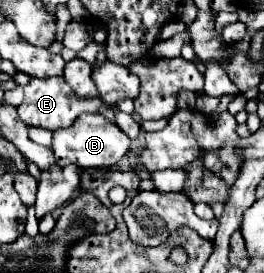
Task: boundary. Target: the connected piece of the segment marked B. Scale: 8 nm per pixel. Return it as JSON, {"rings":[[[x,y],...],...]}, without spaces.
{"rings":[[[81,114],[73,126],[53,132],[51,150],[59,166],[75,164],[79,168],[109,168],[115,166],[131,150],[131,138],[101,114]]]}

